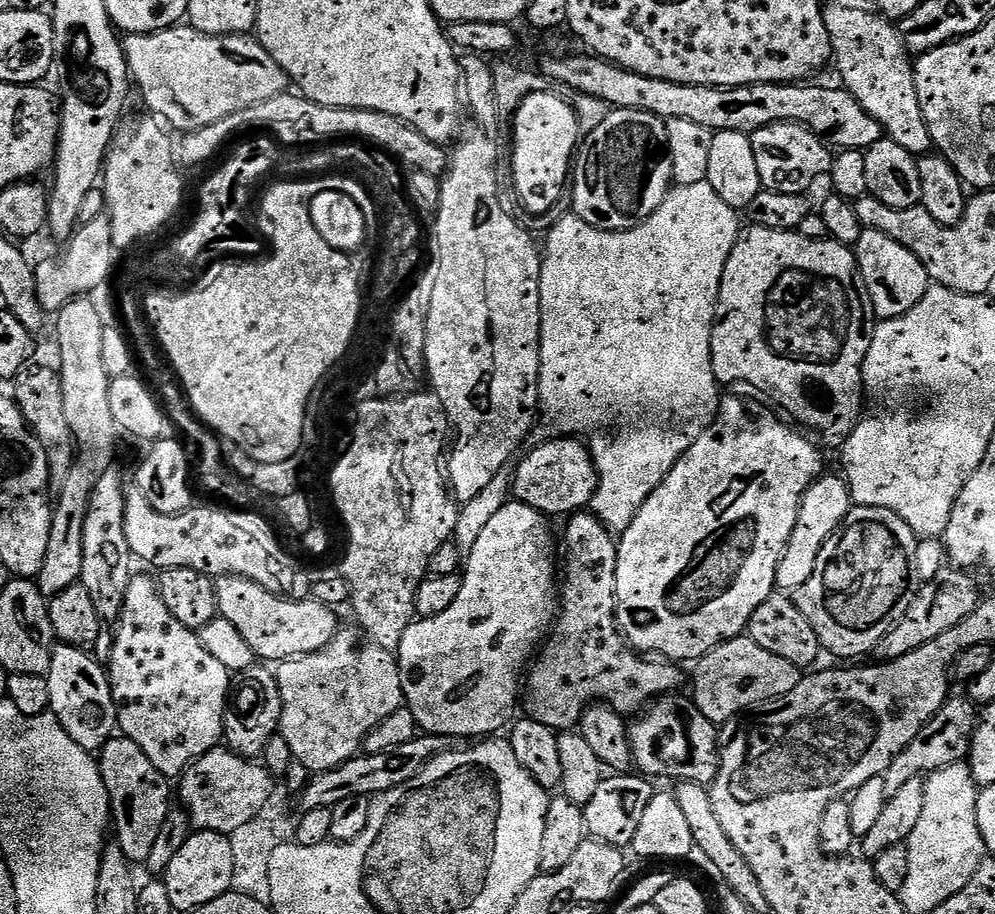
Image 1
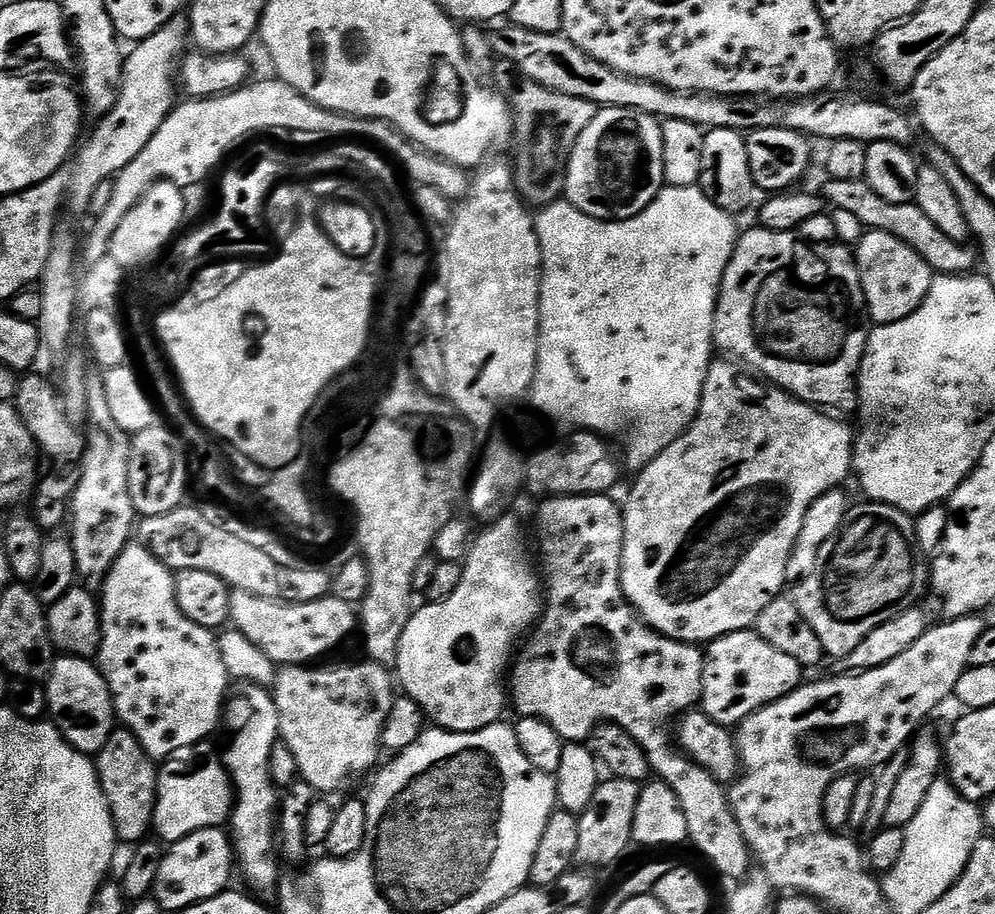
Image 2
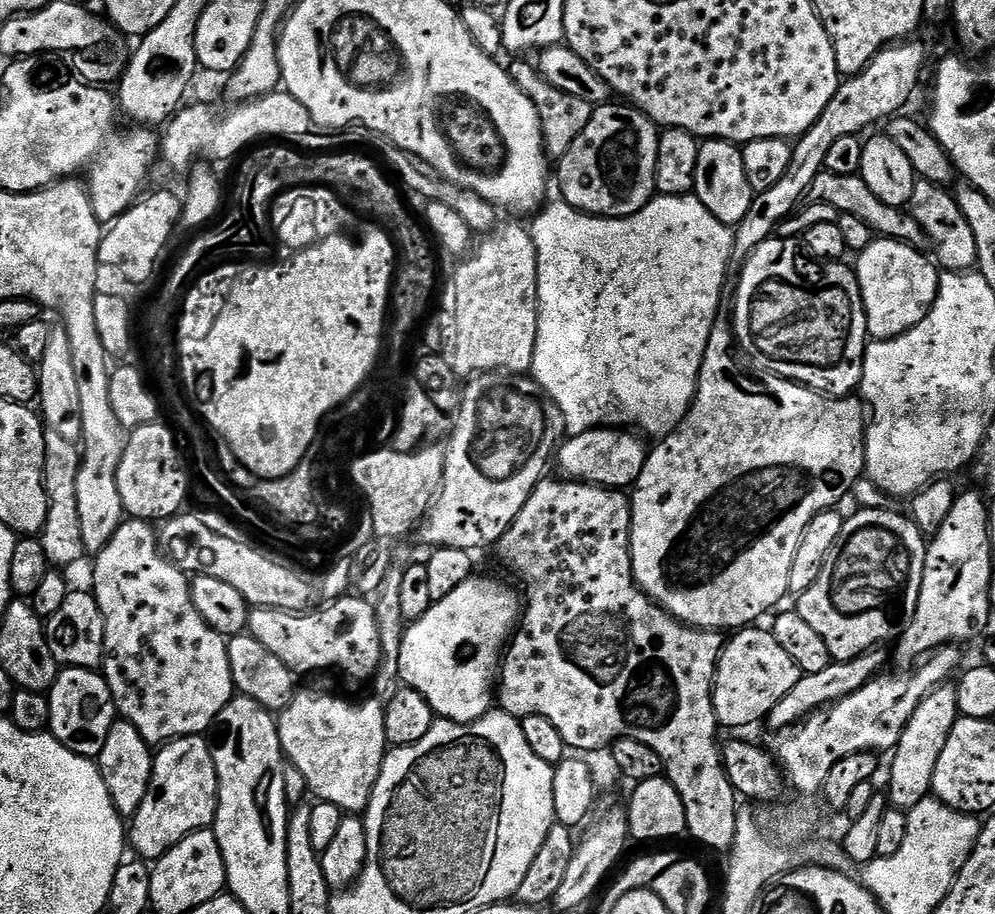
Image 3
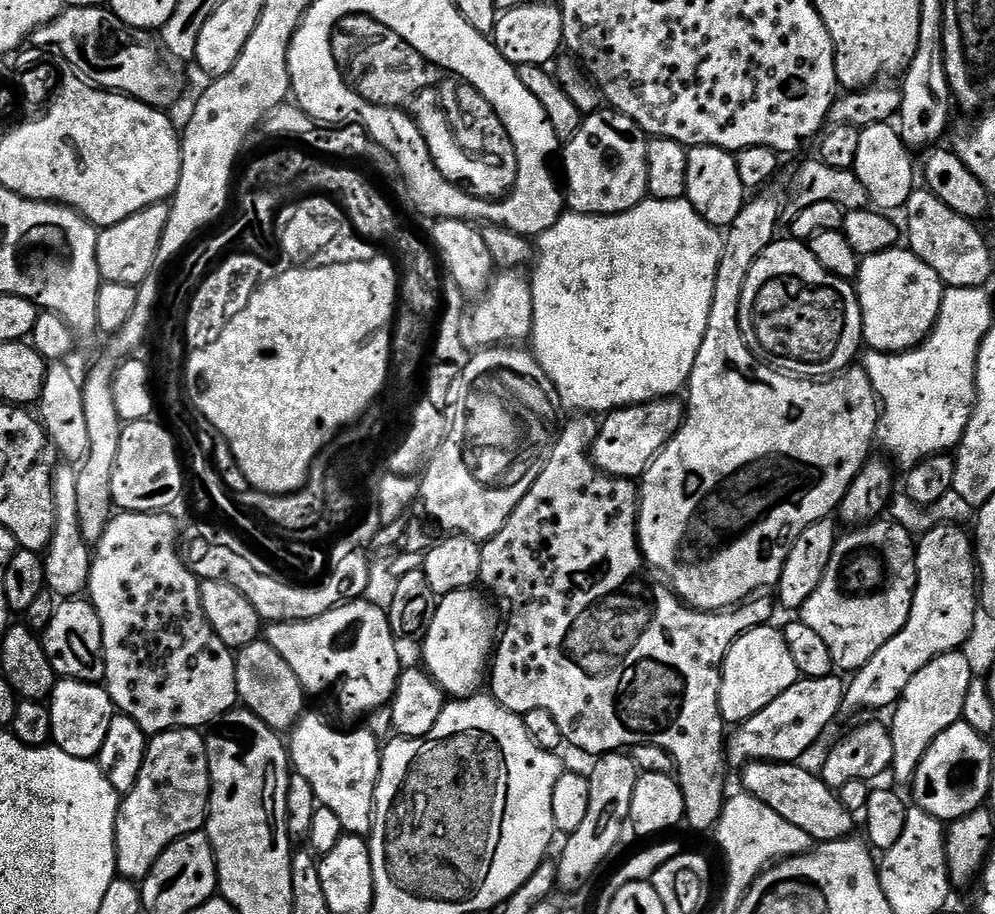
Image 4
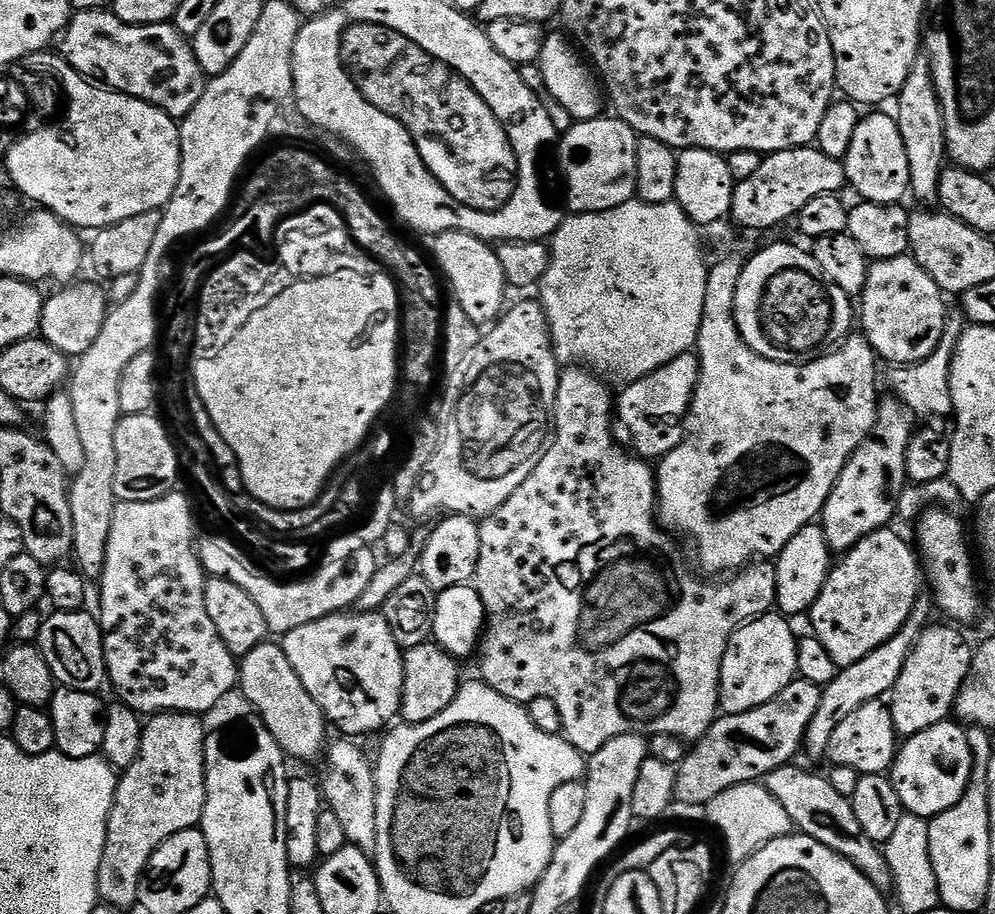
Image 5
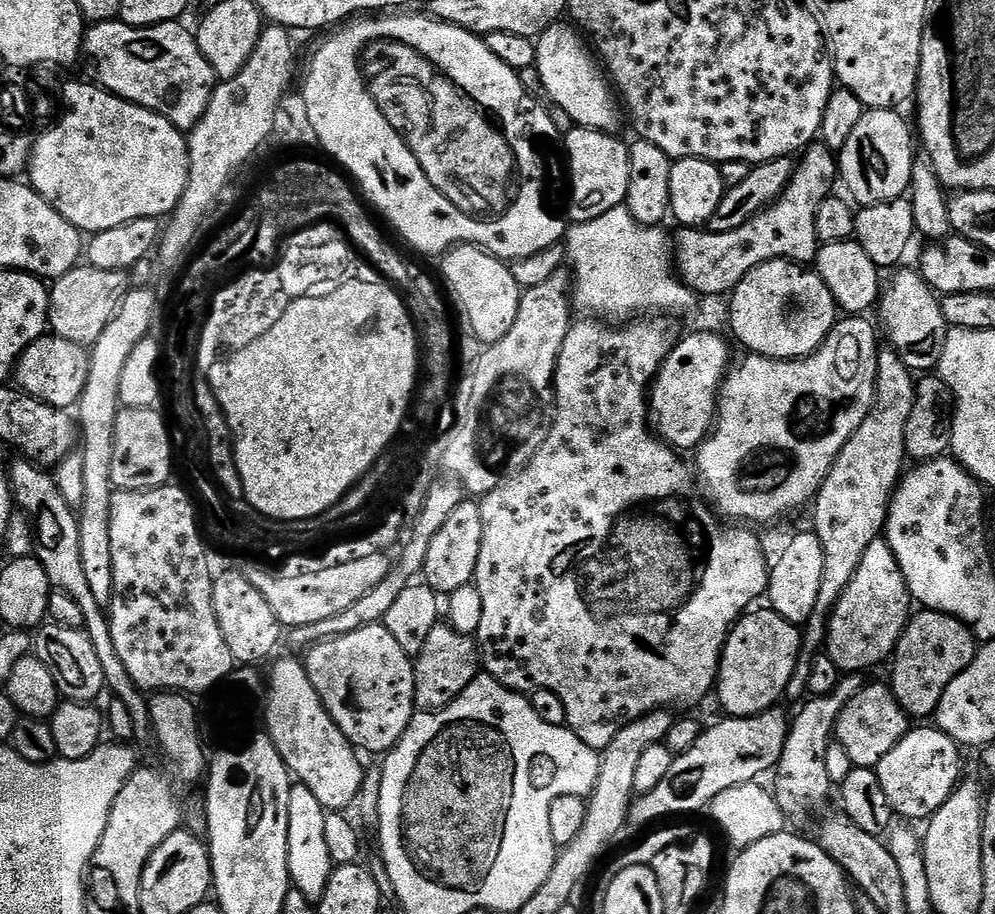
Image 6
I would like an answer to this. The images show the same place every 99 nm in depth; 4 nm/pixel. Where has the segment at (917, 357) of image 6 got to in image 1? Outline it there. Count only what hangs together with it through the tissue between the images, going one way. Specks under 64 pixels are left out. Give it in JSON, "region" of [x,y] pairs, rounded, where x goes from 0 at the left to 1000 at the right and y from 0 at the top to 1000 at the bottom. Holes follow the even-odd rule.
{"region":[[[870,249],[862,260],[858,275],[860,292],[872,318],[875,340],[879,345],[881,341],[884,350],[903,348],[919,339],[919,335],[923,335],[923,330],[927,330],[927,326],[933,321],[935,307],[929,288],[919,278],[915,278],[911,269],[898,265],[898,260],[882,252]]]}

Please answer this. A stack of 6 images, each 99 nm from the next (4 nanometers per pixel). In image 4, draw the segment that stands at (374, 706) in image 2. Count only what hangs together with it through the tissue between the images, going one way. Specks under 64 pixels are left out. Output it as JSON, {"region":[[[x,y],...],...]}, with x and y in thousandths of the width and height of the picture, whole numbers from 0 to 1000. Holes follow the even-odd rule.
{"region":[[[310,777],[291,799],[287,817],[296,848],[312,856],[319,881],[333,886],[344,899],[349,914],[369,916],[374,909],[374,888],[378,885],[384,826],[384,814],[378,811],[377,803],[366,796],[359,801],[341,801],[320,780]]]}

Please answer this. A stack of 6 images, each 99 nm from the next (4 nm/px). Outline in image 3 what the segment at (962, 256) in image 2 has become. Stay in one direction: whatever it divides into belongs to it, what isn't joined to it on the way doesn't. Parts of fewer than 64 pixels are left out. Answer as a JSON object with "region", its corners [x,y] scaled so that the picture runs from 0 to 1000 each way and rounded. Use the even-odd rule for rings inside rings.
{"region":[[[826,186],[818,195],[818,199],[812,208],[811,218],[818,223],[838,225],[838,230],[844,236],[863,239],[866,243],[870,243],[870,247],[874,247],[874,252],[881,259],[902,263],[917,271],[928,272],[930,270],[929,254],[917,235],[909,228],[890,225],[890,221],[886,221],[886,217],[882,217],[882,212],[878,212],[878,208],[874,208],[874,204],[870,204],[870,199],[862,190],[851,193]]]}

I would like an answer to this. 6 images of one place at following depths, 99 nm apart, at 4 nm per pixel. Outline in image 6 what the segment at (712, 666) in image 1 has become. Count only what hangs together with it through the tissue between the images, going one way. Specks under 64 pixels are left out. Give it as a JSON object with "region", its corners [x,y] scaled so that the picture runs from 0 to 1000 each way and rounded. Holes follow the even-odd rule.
{"region":[[[775,664],[753,667],[736,684],[728,712],[724,716],[724,734],[720,737],[718,761],[724,765],[733,784],[757,783],[785,769],[804,720],[806,691],[790,681]]]}

